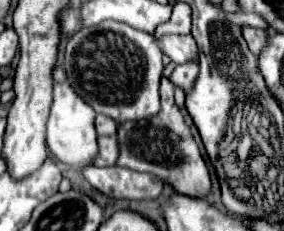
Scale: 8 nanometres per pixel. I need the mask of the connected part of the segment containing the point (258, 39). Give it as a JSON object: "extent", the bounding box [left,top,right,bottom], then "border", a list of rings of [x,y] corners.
{"extent":[242,28,268,56],"border":[[[242,28],[242,36],[244,36],[250,52],[260,56],[260,52],[264,50],[264,46],[268,42],[268,30],[262,30],[262,28]]]}

